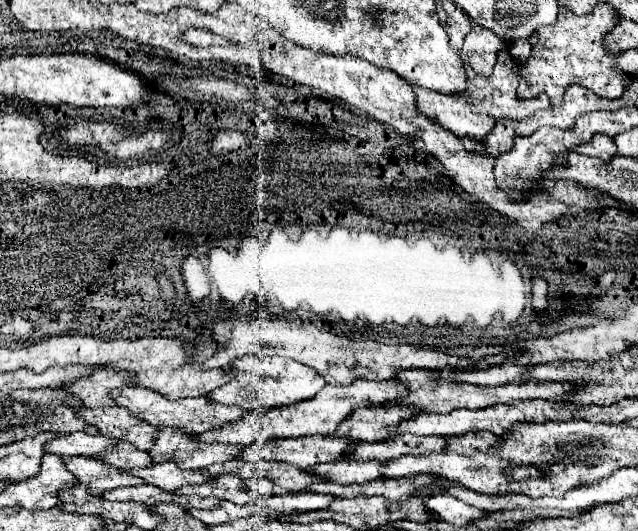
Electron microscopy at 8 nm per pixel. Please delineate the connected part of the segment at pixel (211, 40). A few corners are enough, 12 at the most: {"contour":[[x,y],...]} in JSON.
{"contour":[[205,28],[185,30],[181,40],[193,46],[229,46]]}

